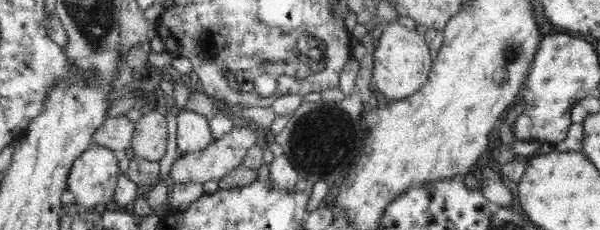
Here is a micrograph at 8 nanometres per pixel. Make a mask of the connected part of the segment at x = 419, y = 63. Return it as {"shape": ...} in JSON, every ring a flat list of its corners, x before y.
{"shape":[[398,23,387,24,373,50,372,78,379,92,390,101,402,101,415,94,427,82,427,74,432,64,429,47,414,29,401,26]]}

